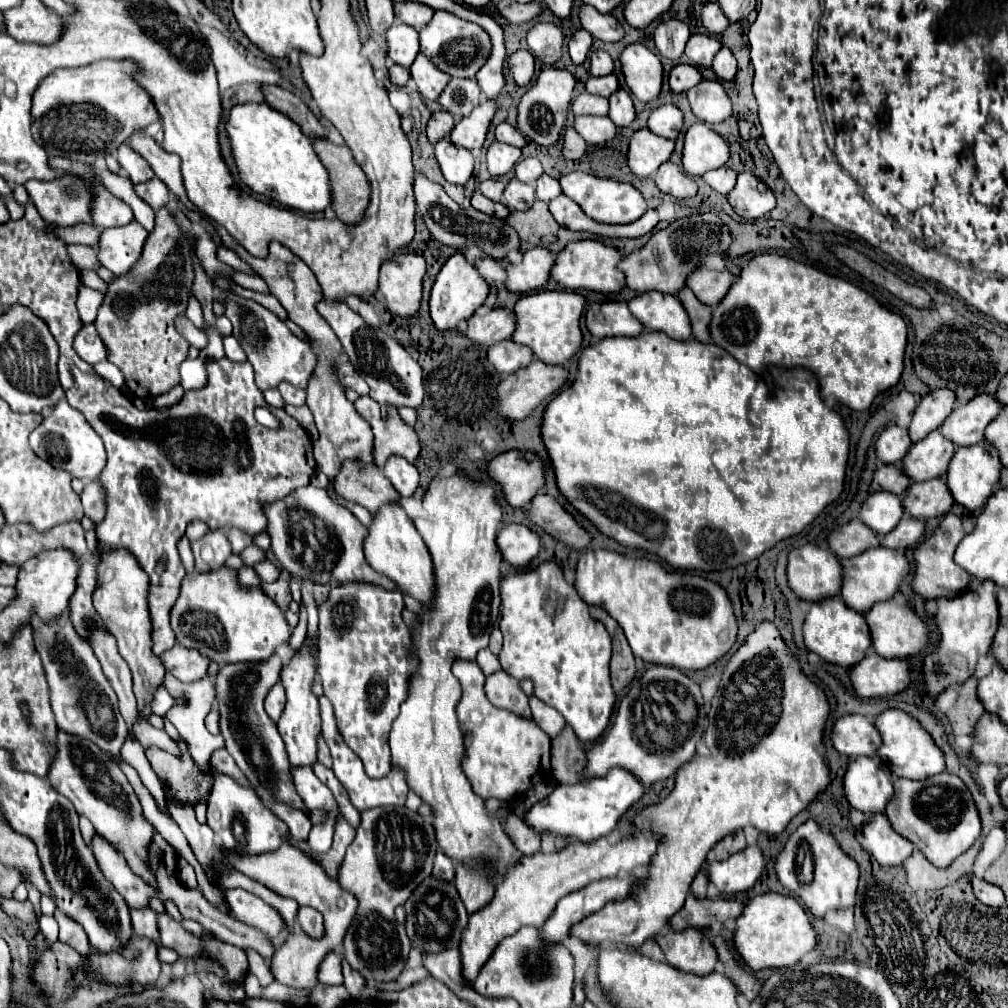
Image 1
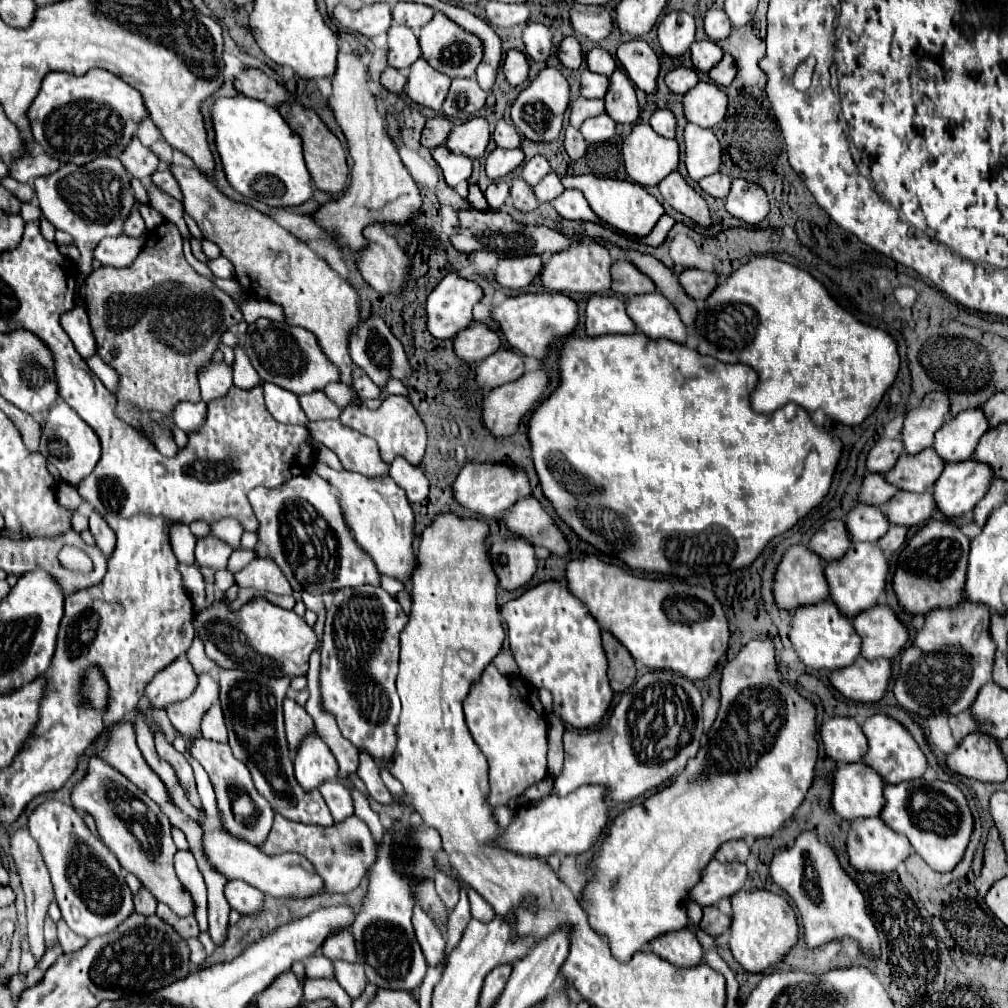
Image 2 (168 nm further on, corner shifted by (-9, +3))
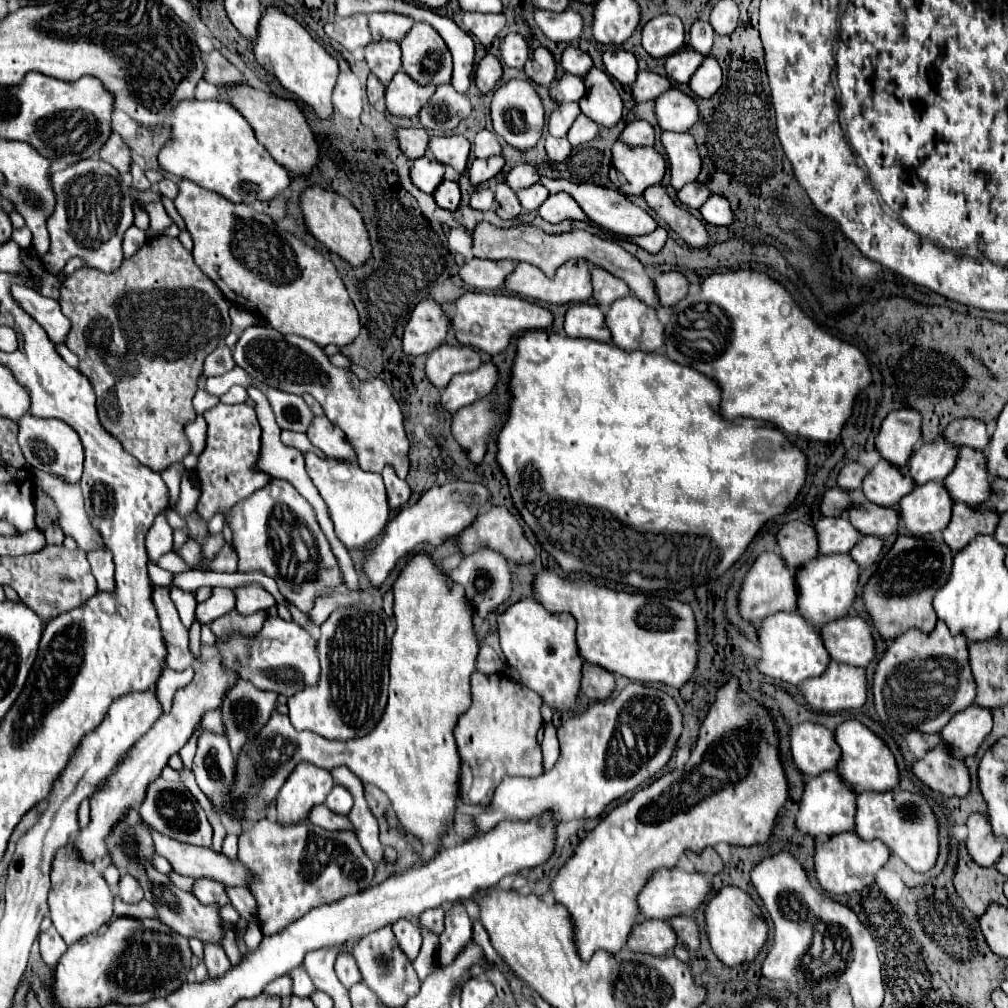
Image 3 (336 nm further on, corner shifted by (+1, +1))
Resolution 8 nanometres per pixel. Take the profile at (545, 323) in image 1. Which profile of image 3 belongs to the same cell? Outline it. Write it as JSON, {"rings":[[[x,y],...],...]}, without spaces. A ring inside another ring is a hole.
{"rings":[[[465,293],[455,301],[455,315],[451,317],[451,327],[455,331],[455,339],[459,345],[467,345],[489,355],[501,353],[513,335],[531,331],[531,329],[545,329],[553,323],[553,315],[549,309],[529,303],[527,299],[515,295],[487,295],[487,293]]]}

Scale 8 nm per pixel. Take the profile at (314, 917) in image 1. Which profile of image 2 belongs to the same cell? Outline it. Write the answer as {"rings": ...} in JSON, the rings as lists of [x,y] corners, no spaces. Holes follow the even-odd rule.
{"rings":[[[395,819],[393,825],[385,829],[383,841],[377,843],[377,859],[367,869],[367,891],[351,931],[339,929],[339,933],[331,933],[323,941],[321,953],[329,959],[345,959],[351,963],[357,961],[359,955],[359,963],[365,967],[367,979],[381,989],[417,989],[425,977],[427,963],[411,925],[411,909],[417,903],[413,889],[431,877],[439,853],[441,839],[435,829],[413,829],[409,823]]]}

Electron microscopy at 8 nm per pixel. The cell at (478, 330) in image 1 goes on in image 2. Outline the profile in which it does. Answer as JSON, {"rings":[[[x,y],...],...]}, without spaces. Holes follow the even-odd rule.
{"rings":[[[473,323],[455,337],[453,345],[459,359],[467,363],[479,363],[501,347],[501,339],[493,327],[485,323]]]}

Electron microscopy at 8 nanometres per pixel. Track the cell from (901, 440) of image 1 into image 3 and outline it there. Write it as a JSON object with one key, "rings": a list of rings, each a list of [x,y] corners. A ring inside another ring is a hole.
{"rings":[[[849,463],[849,465],[845,465],[843,469],[841,469],[841,473],[839,473],[839,477],[837,477],[837,487],[841,489],[841,491],[857,491],[859,487],[861,487],[861,479],[867,475],[867,469],[865,467],[861,467],[859,463]]]}

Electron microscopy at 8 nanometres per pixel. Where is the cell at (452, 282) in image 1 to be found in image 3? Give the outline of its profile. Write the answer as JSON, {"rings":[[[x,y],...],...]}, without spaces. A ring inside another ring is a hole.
{"rings":[[[433,299],[421,301],[413,309],[405,325],[403,353],[409,357],[431,353],[445,341],[447,329],[449,329],[449,319],[445,319],[445,311],[441,309],[441,305],[435,303]]]}

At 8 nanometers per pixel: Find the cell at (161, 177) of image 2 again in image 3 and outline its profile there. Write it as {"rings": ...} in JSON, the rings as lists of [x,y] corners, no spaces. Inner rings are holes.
{"rings":[[[163,179],[157,187],[159,187],[159,191],[161,191],[165,197],[169,197],[169,199],[175,199],[175,197],[177,197],[177,193],[179,193],[177,183],[175,183],[175,181],[171,181],[171,179]]]}

